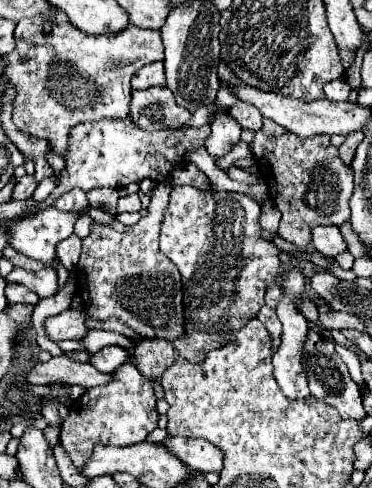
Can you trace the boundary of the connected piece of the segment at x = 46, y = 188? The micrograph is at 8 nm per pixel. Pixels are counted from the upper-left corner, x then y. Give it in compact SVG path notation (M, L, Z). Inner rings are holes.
M54 177L40 181L38 187L36 187L36 191L34 191L34 199L42 203L42 201L44 201L52 191L54 191L54 187L56 187L56 179L54 179Z

